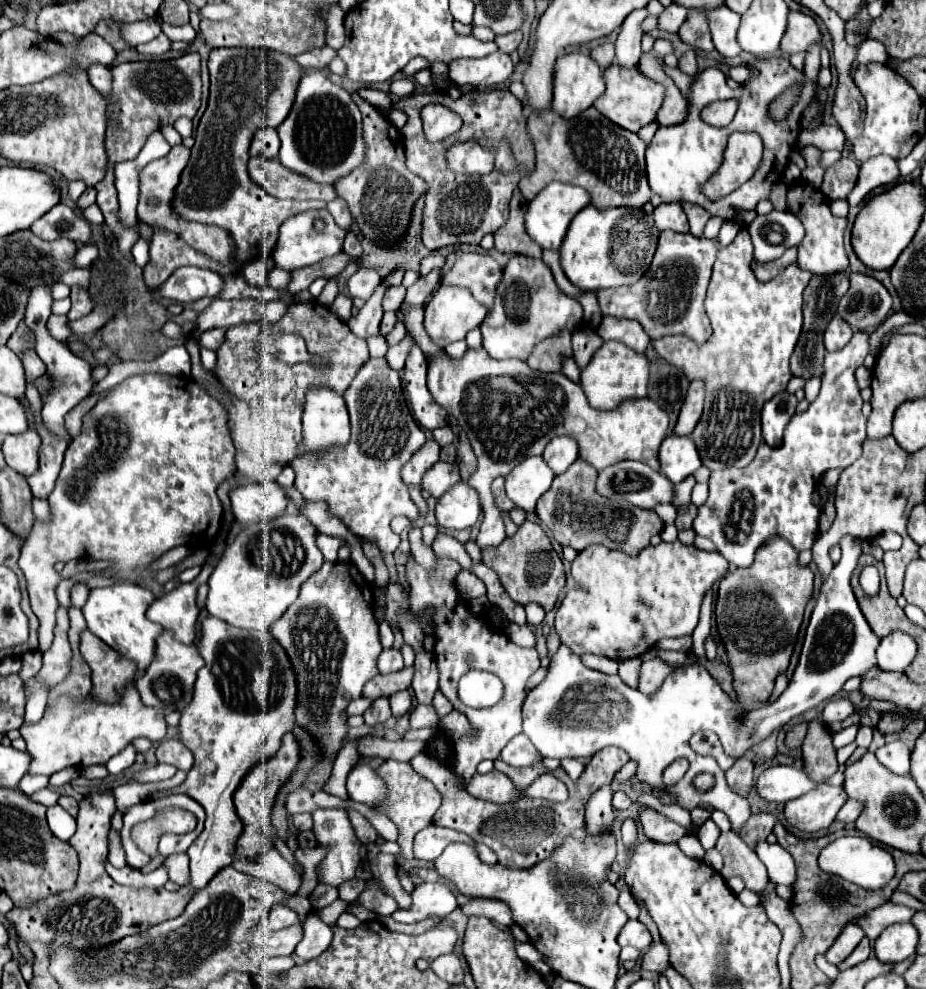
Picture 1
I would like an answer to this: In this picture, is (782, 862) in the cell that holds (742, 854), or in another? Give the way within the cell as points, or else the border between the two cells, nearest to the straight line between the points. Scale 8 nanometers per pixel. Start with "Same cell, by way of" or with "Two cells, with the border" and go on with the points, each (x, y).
Two cells, with the border (754, 847), (755, 852), (758, 854), (759, 860), (763, 862), (765, 868), (767, 869), (770, 881)

